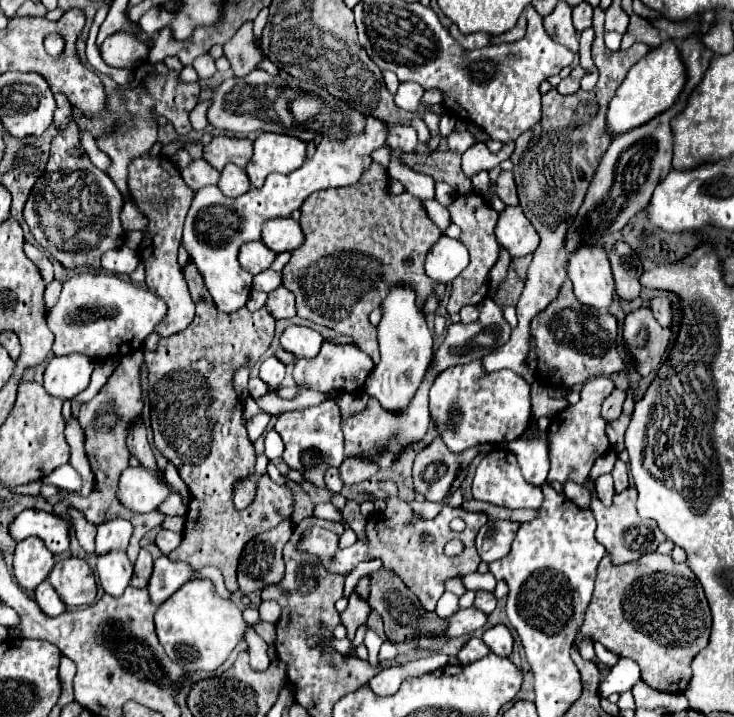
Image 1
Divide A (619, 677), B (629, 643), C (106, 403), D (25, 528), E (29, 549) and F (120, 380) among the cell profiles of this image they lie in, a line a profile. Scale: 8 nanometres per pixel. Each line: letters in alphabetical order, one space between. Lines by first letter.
A
B
C F
D
E

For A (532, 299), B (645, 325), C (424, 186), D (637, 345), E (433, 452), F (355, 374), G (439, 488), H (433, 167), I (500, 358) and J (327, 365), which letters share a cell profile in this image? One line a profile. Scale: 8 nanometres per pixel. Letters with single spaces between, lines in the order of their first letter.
A I
B D
C
E G
F J
H

